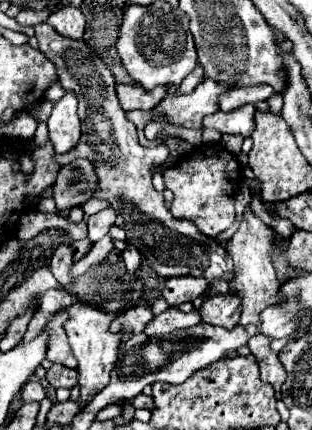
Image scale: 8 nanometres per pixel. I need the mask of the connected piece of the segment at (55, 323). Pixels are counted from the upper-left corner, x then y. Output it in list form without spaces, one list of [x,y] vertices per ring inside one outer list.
[[[63,309],[57,310],[51,320],[47,322],[45,330],[49,332],[49,344],[47,344],[47,358],[51,362],[57,362],[57,364],[63,364],[67,368],[75,368],[75,358],[73,358],[73,352],[71,352],[71,346],[69,346],[68,338],[63,329],[63,324],[68,320],[69,316]]]

